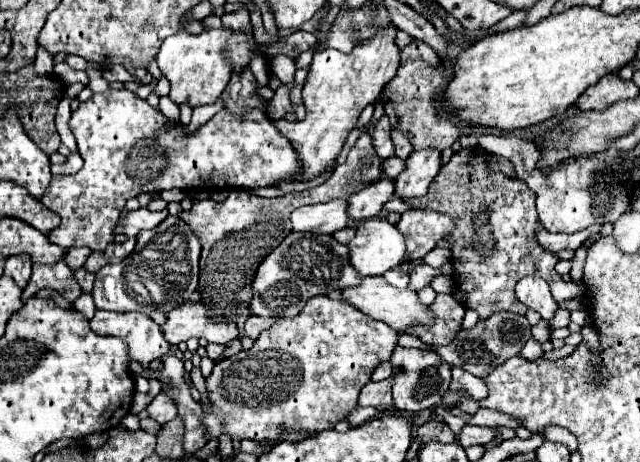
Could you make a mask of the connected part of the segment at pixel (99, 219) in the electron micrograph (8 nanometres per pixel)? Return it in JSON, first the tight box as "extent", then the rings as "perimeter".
{"extent":[41,89,299,251],"perimeter":[[[107,89],[105,93],[93,95],[73,111],[69,127],[77,139],[79,155],[85,165],[77,175],[59,175],[51,179],[41,203],[61,217],[61,225],[53,229],[47,239],[63,249],[89,247],[91,251],[103,251],[113,243],[113,229],[119,221],[119,213],[131,197],[147,191],[183,189],[183,191],[213,191],[213,189],[255,189],[275,185],[279,179],[297,177],[299,161],[291,143],[281,137],[273,127],[271,119],[257,109],[245,113],[243,119],[233,117],[225,109],[207,121],[197,133],[185,135],[183,125],[171,123],[161,111],[155,111],[147,101],[139,99],[127,89]]]}

